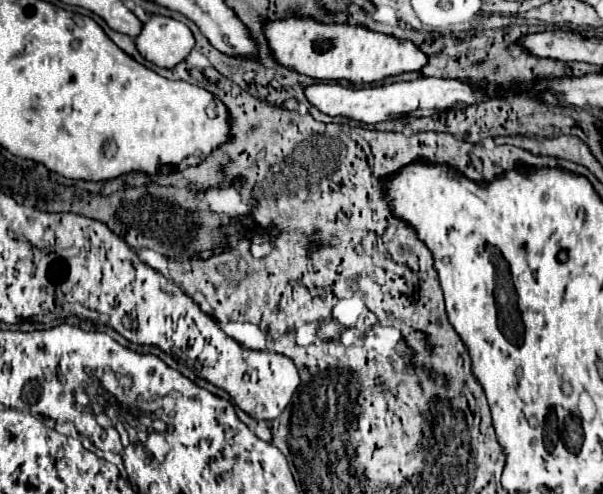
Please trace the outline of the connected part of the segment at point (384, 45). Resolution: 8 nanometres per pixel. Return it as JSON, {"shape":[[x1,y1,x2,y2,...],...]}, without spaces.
{"shape":[[287,18,279,22,267,22,265,36,279,64,317,80,349,80,353,84,371,84,401,72,421,70,427,62,427,56,413,42,371,32,363,26,317,24,313,20]]}

